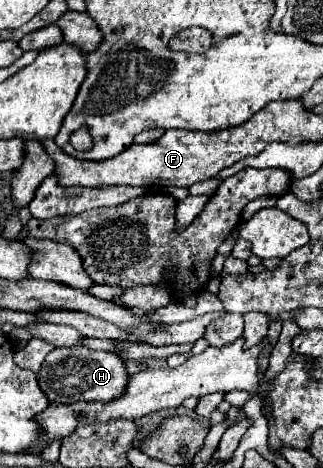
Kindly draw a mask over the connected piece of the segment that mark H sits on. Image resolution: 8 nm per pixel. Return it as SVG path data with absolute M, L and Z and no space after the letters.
M60 347L54 349L46 355L42 369L38 373L38 383L40 389L48 395L50 403L78 403L78 401L114 401L116 397L120 397L124 393L124 389L128 387L128 371L124 367L124 361L118 355L106 353L106 351L92 351L86 347Z

